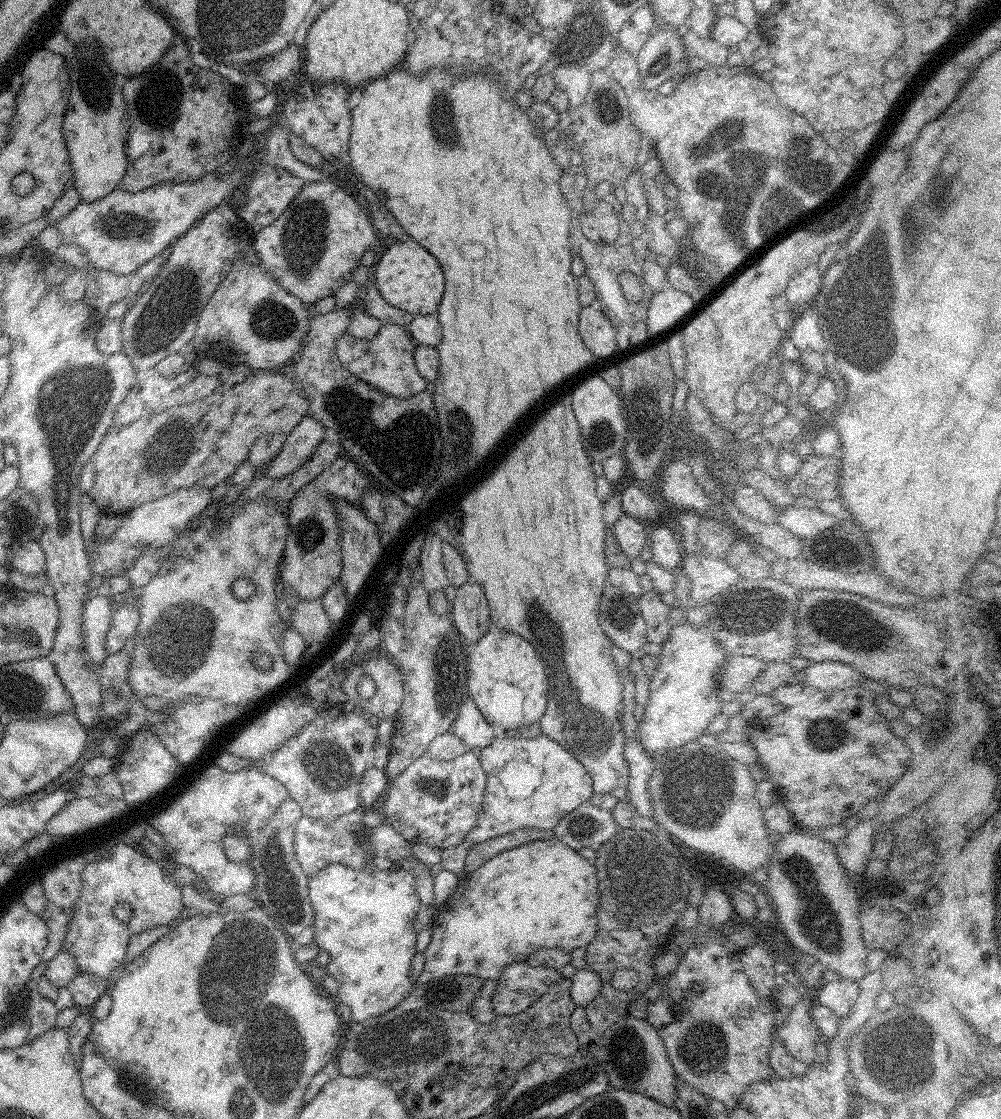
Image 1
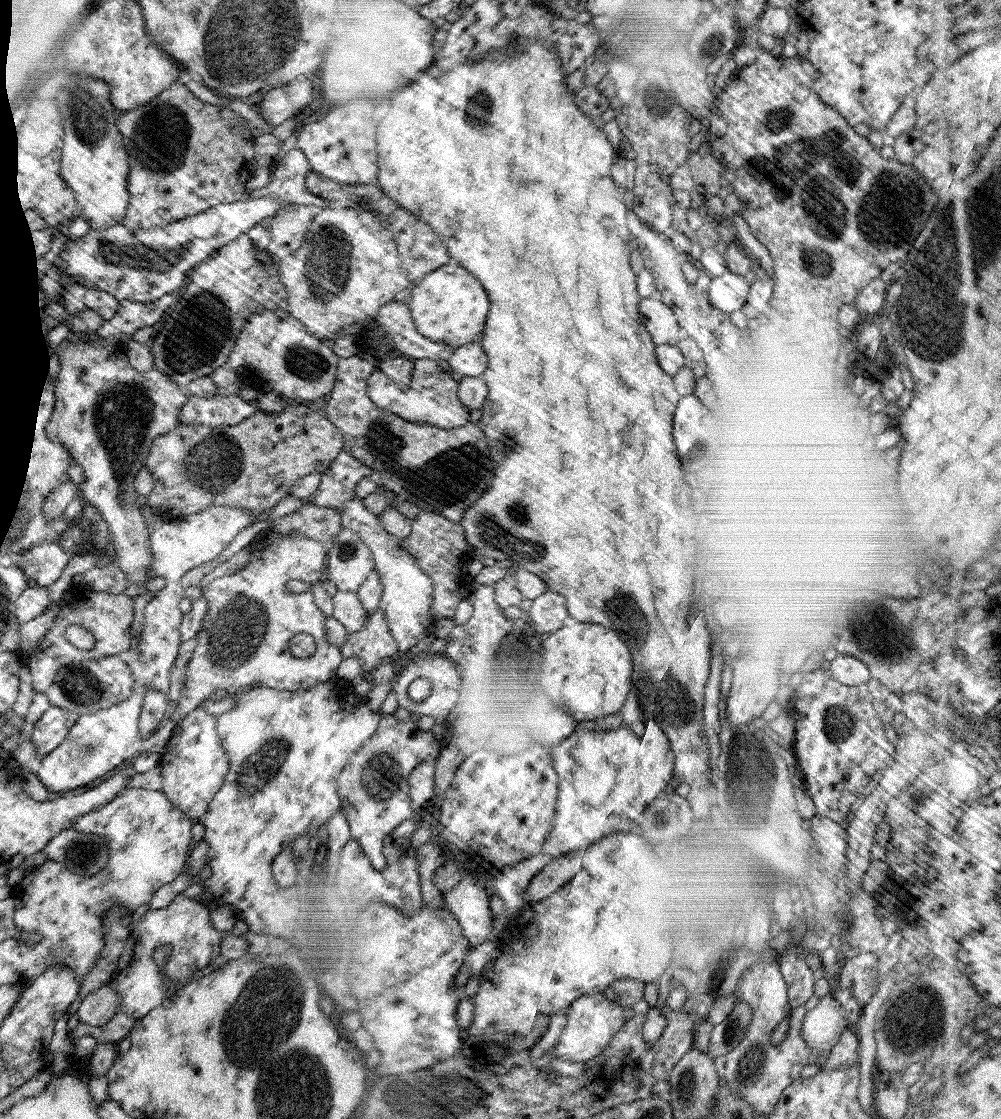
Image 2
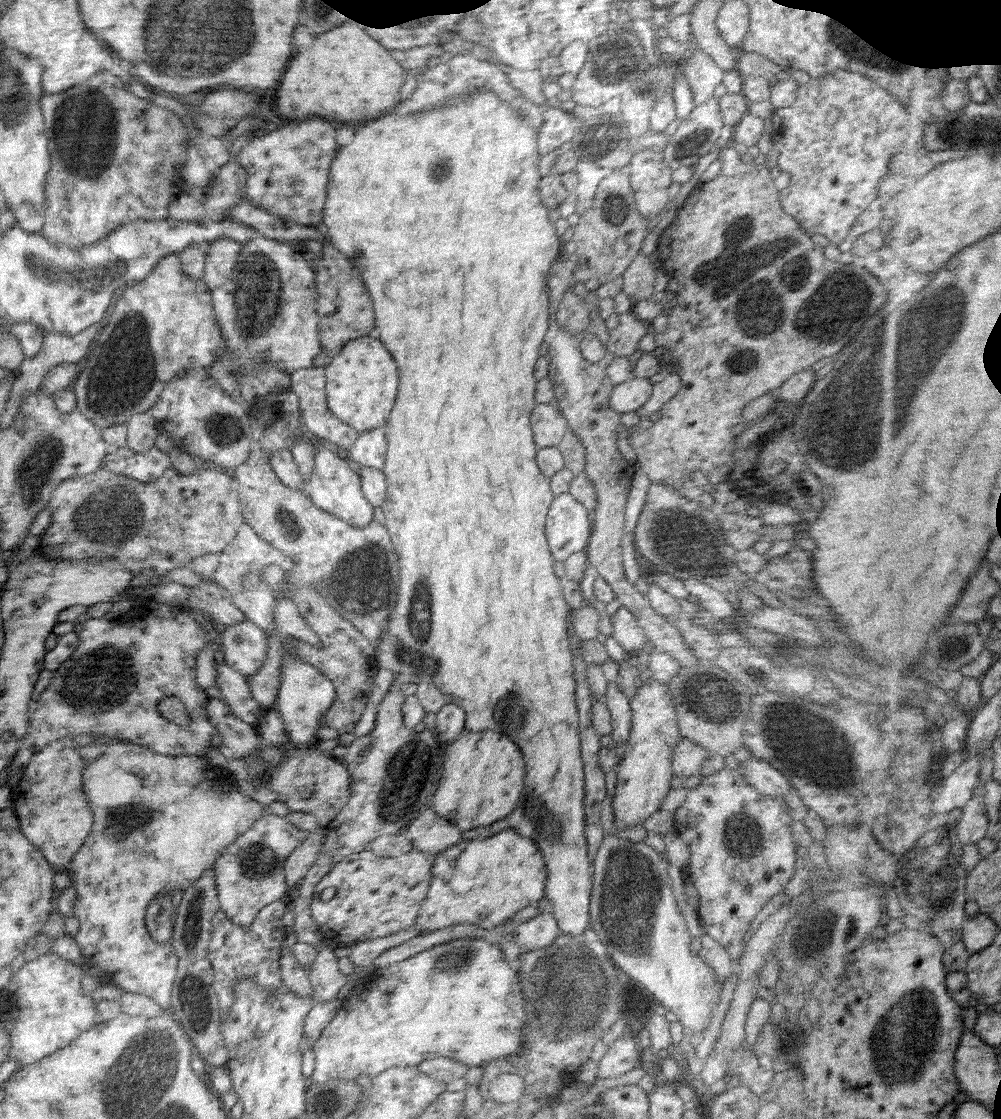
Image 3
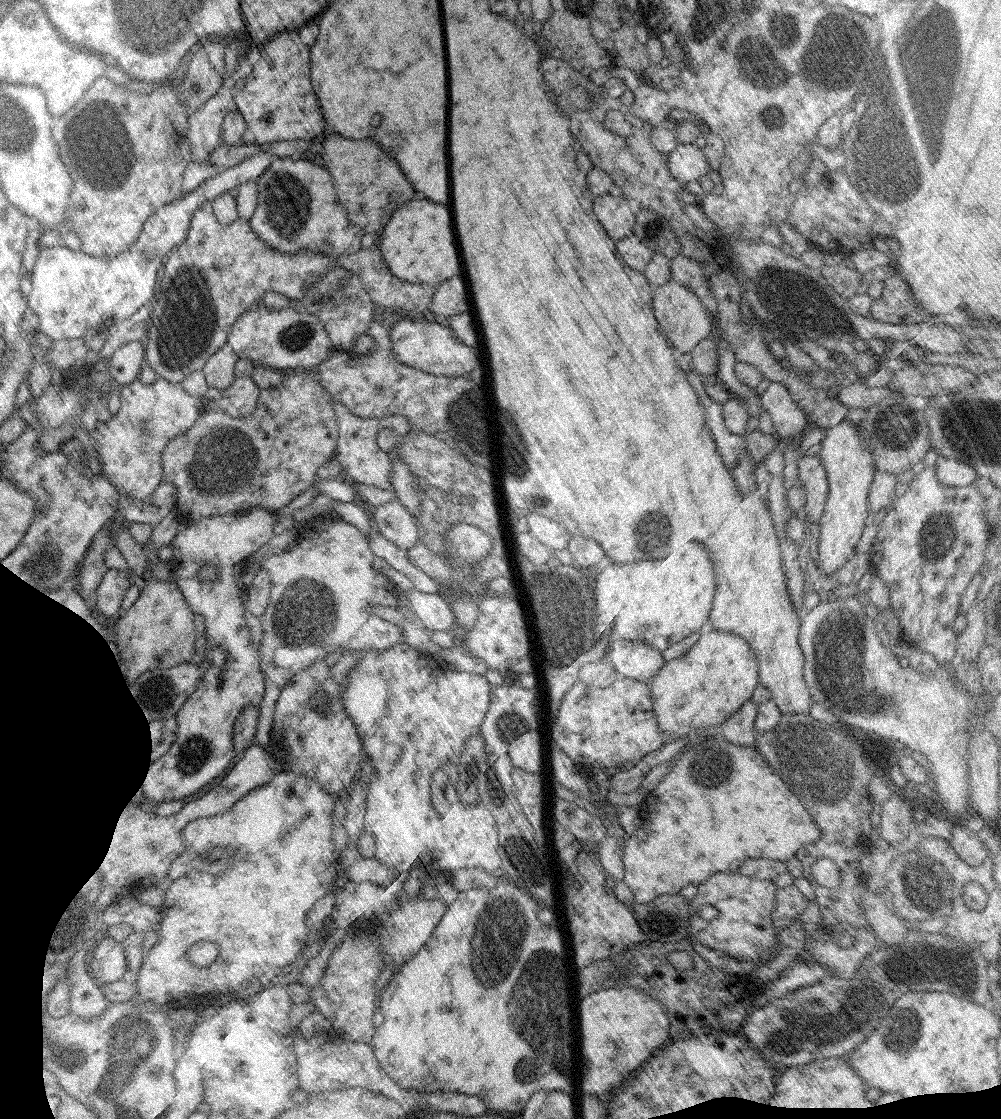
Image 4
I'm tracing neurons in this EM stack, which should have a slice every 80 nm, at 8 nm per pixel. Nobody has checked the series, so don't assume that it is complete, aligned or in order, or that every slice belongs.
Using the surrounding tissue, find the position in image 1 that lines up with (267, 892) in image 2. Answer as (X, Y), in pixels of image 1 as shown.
(220, 856)

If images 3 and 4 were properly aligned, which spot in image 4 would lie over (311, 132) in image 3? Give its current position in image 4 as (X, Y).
(283, 52)

